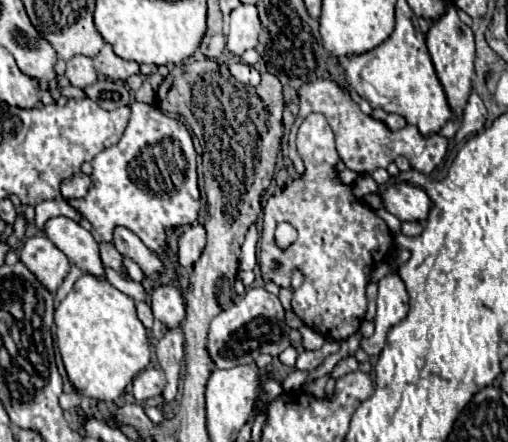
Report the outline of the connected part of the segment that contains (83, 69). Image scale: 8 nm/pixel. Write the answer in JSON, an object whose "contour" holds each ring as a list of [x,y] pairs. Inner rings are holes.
{"contour":[[[86,56],[70,58],[66,62],[66,78],[70,80],[72,86],[78,86],[78,88],[92,86],[98,80],[92,58],[86,58]]]}

